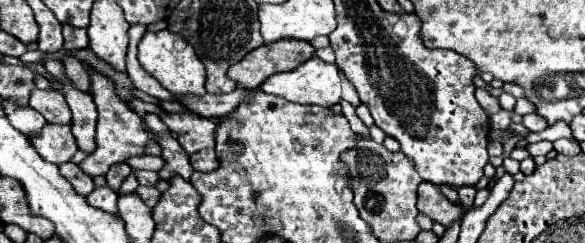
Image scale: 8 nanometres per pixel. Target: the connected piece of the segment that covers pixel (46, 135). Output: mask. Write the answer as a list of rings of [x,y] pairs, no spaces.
[[[46,125],[36,137],[30,139],[40,157],[48,163],[68,163],[78,151],[70,125]]]

